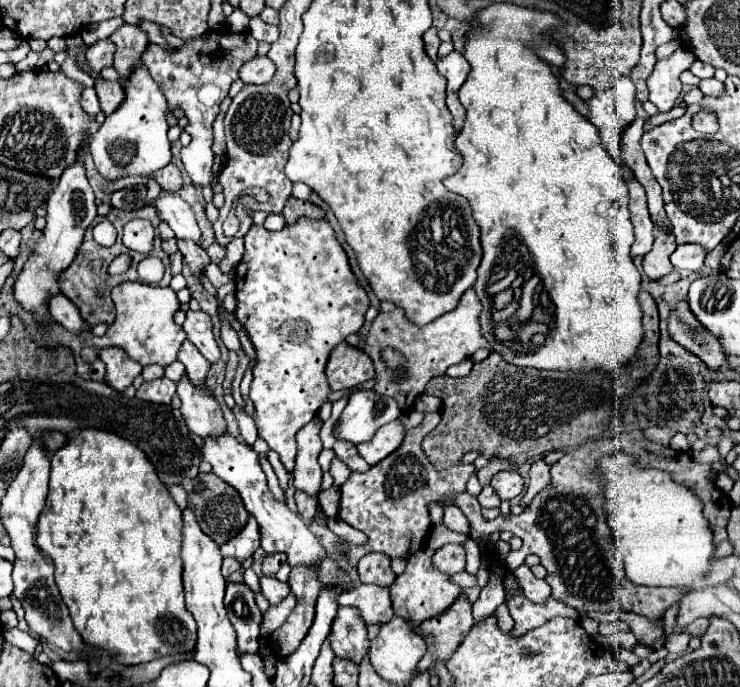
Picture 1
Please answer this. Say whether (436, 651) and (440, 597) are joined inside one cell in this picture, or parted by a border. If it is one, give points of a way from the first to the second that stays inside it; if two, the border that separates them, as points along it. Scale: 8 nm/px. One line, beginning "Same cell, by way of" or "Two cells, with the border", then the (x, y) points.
Two cells, with the border (418, 629), (423, 621), (445, 613), (462, 594)

